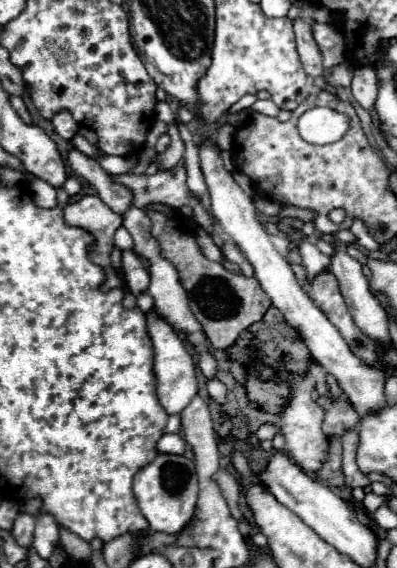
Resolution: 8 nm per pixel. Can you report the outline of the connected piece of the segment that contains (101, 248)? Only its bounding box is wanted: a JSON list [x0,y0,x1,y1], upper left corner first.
[64,195,128,291]

